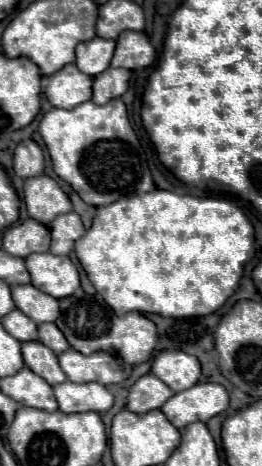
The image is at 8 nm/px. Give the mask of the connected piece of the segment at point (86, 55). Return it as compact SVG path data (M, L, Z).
M93 38L77 44L77 68L87 76L97 76L109 68L111 56L115 52L115 40Z

